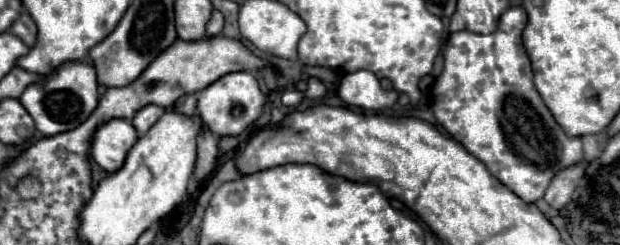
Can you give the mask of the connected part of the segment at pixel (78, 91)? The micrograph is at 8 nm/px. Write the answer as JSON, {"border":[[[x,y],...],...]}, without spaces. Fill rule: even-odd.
{"border":[[[69,61],[63,63],[47,81],[33,83],[29,85],[23,95],[19,97],[27,113],[35,121],[35,129],[45,135],[59,135],[65,131],[71,131],[79,127],[97,107],[97,79],[95,79],[95,69],[89,63],[79,63],[79,61]]]}

